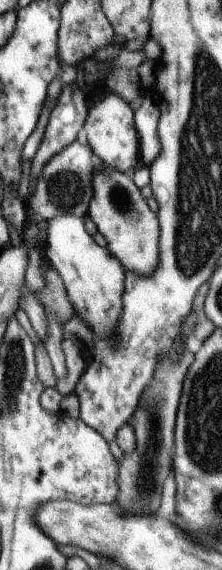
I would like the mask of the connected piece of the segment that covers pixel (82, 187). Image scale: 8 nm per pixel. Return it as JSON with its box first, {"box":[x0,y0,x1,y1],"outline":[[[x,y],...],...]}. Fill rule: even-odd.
{"box":[26,137,103,221],"outline":[[[82,137],[78,138],[44,165],[41,173],[36,177],[34,189],[26,198],[27,208],[31,209],[36,218],[47,221],[61,214],[85,218],[92,198],[92,173],[100,164],[103,162],[94,154],[91,146]]]}

